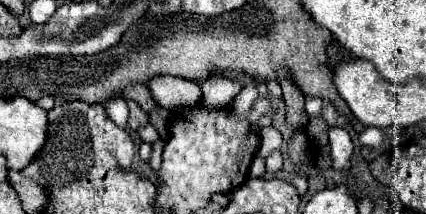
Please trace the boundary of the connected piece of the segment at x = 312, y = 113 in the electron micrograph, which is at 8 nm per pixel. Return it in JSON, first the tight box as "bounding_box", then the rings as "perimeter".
{"bounding_box":[306,97,322,119],"perimeter":[[[306,97],[306,113],[310,119],[322,117],[322,101],[314,99],[314,97]]]}

